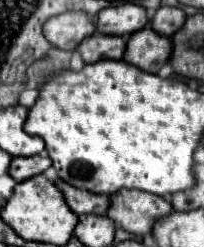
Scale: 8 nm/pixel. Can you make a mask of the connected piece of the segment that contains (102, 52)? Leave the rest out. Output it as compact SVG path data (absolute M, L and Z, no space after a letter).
M95 32L77 46L77 52L81 54L85 64L95 64L99 60L121 60L123 44L125 38L99 36L99 32Z

